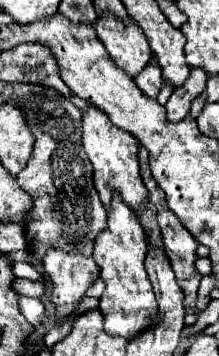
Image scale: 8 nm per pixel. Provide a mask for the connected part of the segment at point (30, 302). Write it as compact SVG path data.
M20 296L20 298L18 298L18 308L20 308L22 316L24 316L32 326L42 324L42 320L46 318L46 314L44 314L44 304L42 304L38 298Z

